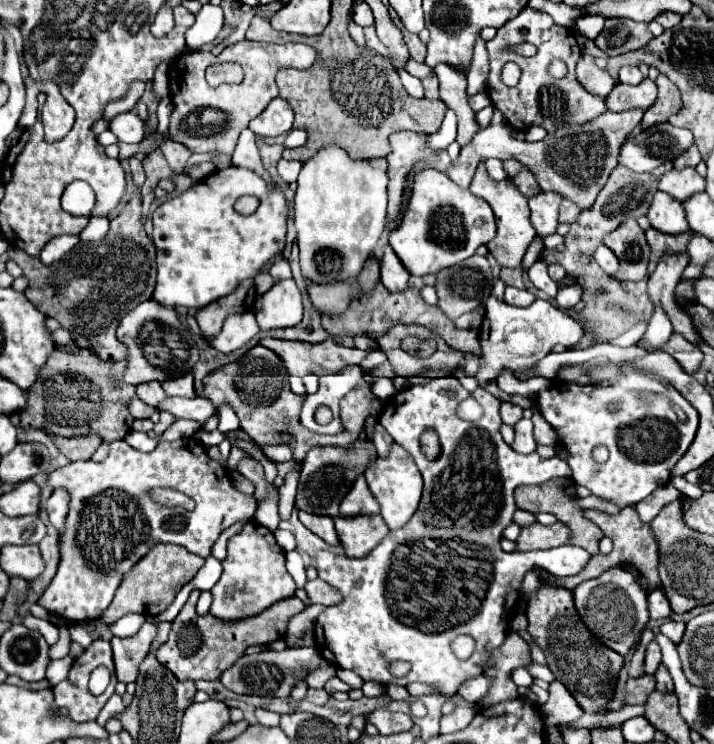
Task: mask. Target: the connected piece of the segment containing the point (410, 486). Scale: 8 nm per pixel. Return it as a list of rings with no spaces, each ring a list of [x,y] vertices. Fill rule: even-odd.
[[[393,445],[387,459],[377,459],[373,465],[367,467],[365,479],[367,479],[367,485],[373,493],[373,497],[381,505],[381,517],[385,519],[389,529],[399,529],[401,525],[405,525],[409,521],[409,517],[413,517],[413,513],[417,511],[417,505],[419,505],[419,499],[421,499],[423,477],[419,473],[413,457],[409,457],[409,453],[405,453],[405,449],[401,449],[399,445]]]

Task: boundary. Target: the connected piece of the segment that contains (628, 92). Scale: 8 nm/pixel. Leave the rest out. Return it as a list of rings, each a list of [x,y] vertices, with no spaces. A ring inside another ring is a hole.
[[[643,79],[639,85],[619,83],[605,105],[609,111],[627,111],[627,109],[649,109],[657,99],[657,85],[651,79]]]

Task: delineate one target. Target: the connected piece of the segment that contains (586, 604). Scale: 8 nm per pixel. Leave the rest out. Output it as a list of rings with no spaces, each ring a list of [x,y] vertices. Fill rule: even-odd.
[[[611,567],[597,579],[583,581],[573,589],[575,609],[587,629],[609,649],[619,655],[627,655],[631,647],[635,647],[641,629],[647,625],[647,591],[641,589],[633,573],[625,567]]]

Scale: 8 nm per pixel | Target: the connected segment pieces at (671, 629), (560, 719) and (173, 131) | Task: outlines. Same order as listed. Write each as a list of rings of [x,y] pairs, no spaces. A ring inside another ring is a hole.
[[[667,621],[663,623],[663,635],[667,635],[673,643],[679,643],[685,631],[685,623],[677,623],[677,621]]]
[[[555,679],[549,683],[549,699],[541,707],[541,715],[545,725],[565,725],[577,721],[577,717],[583,715],[583,709],[577,705],[565,685]]]
[[[239,41],[233,45],[227,45],[219,55],[213,55],[209,51],[187,51],[175,57],[173,65],[169,67],[169,81],[179,81],[179,91],[171,97],[173,111],[169,117],[169,139],[185,145],[187,149],[195,153],[205,151],[217,151],[219,159],[215,159],[215,167],[223,169],[231,163],[231,153],[237,145],[237,139],[241,131],[249,125],[253,117],[259,117],[269,101],[277,97],[277,83],[275,75],[283,67],[297,67],[297,69],[309,69],[313,61],[317,59],[317,51],[303,43],[257,43],[257,41]],[[233,61],[243,67],[243,81],[239,85],[221,85],[221,87],[209,87],[205,81],[205,69],[213,63],[225,63]],[[213,107],[221,111],[221,123],[201,123],[201,111]]]

